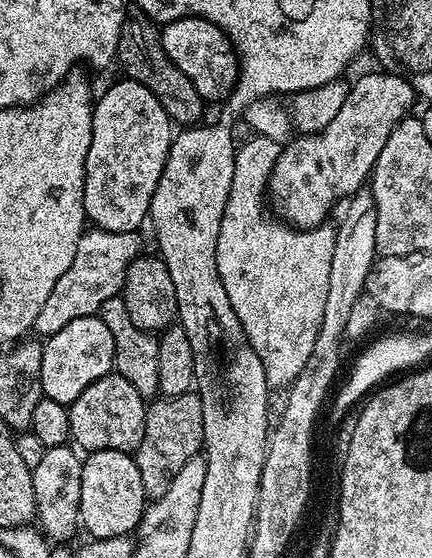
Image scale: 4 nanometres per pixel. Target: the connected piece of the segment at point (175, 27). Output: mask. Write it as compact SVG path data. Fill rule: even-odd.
M182 16L163 25L160 37L170 62L174 62L174 66L190 78L194 90L198 90L204 101L227 101L240 78L240 62L236 59L235 48L221 28L200 16Z

